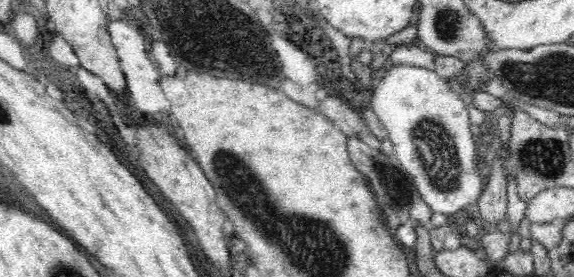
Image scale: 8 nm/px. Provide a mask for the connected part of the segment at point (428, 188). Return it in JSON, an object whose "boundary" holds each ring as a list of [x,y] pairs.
{"boundary":[[[400,63],[377,78],[376,89],[371,97],[371,108],[386,127],[388,138],[393,144],[392,155],[407,170],[414,179],[422,200],[433,210],[445,215],[451,215],[462,208],[473,211],[478,198],[483,193],[485,181],[474,170],[476,158],[476,142],[470,131],[470,123],[466,104],[458,93],[450,88],[435,70],[426,67]]]}

